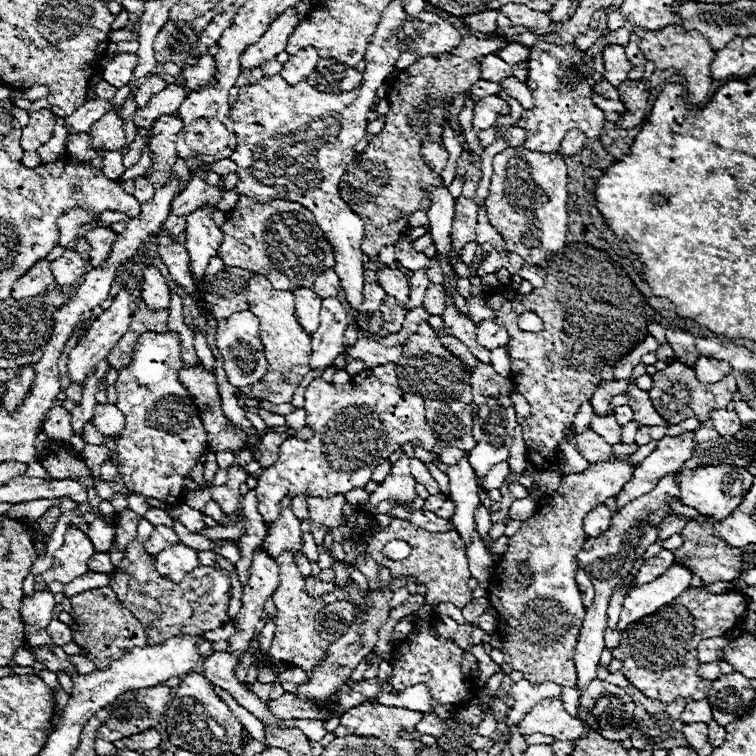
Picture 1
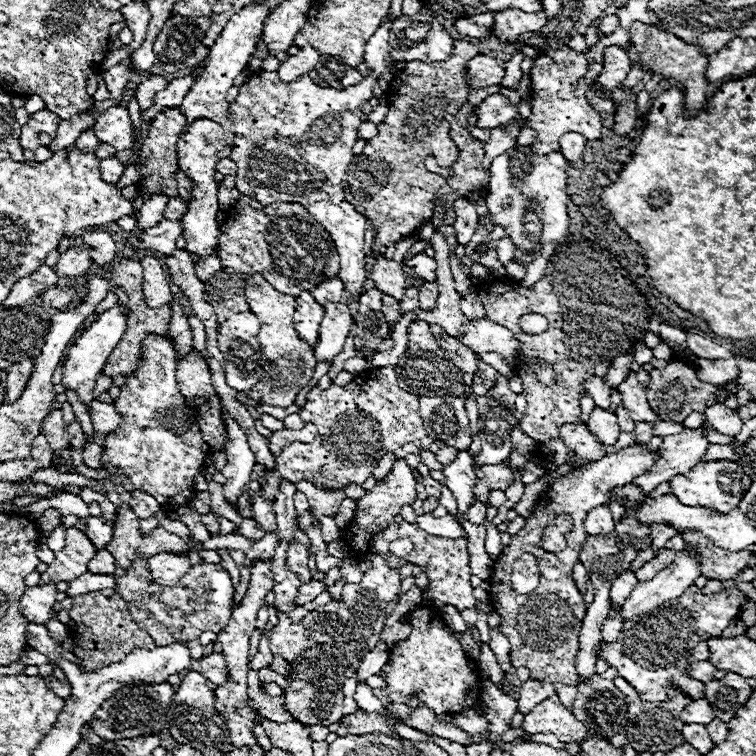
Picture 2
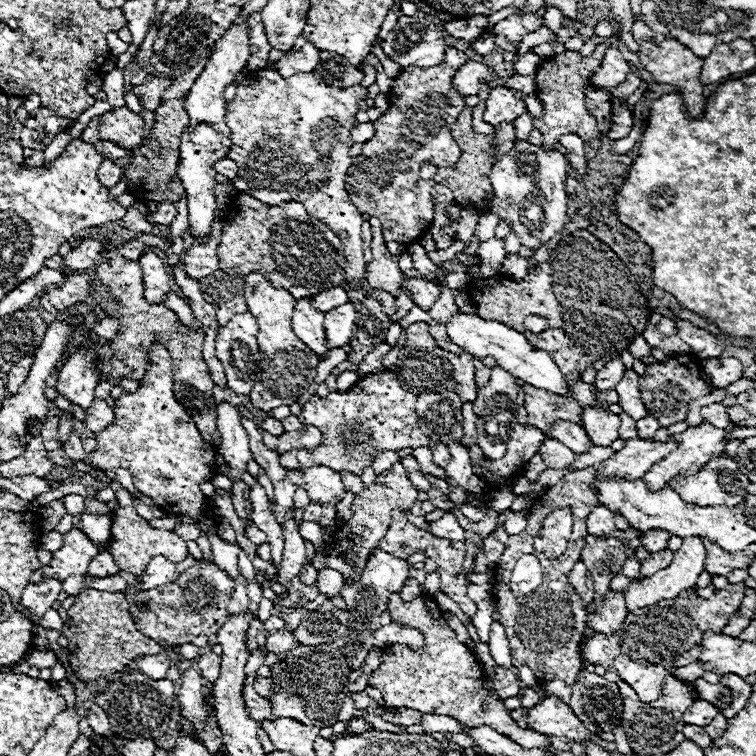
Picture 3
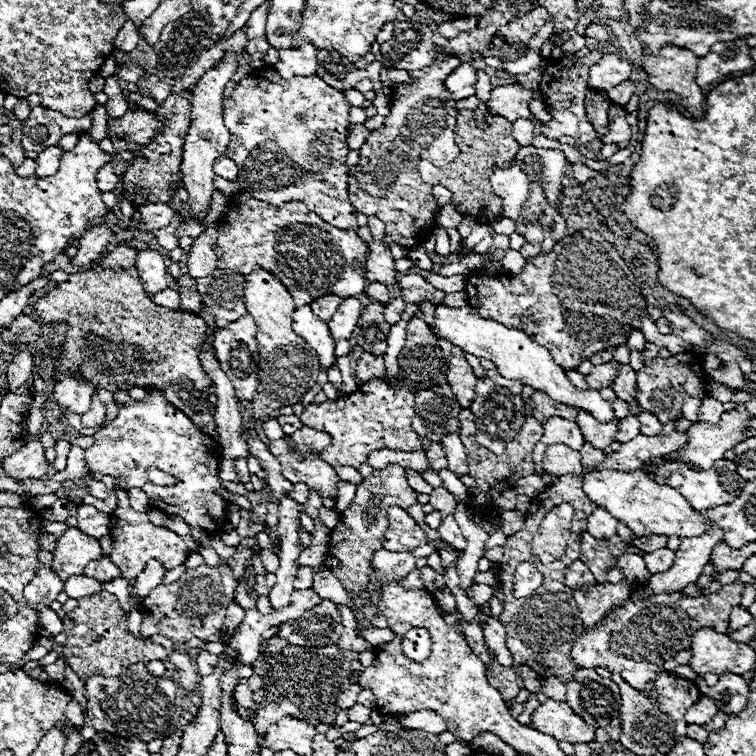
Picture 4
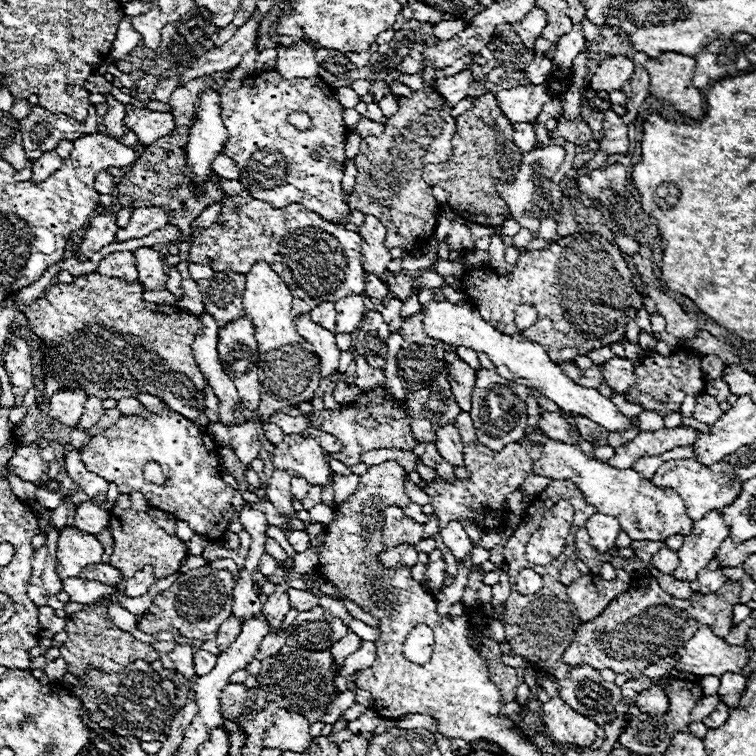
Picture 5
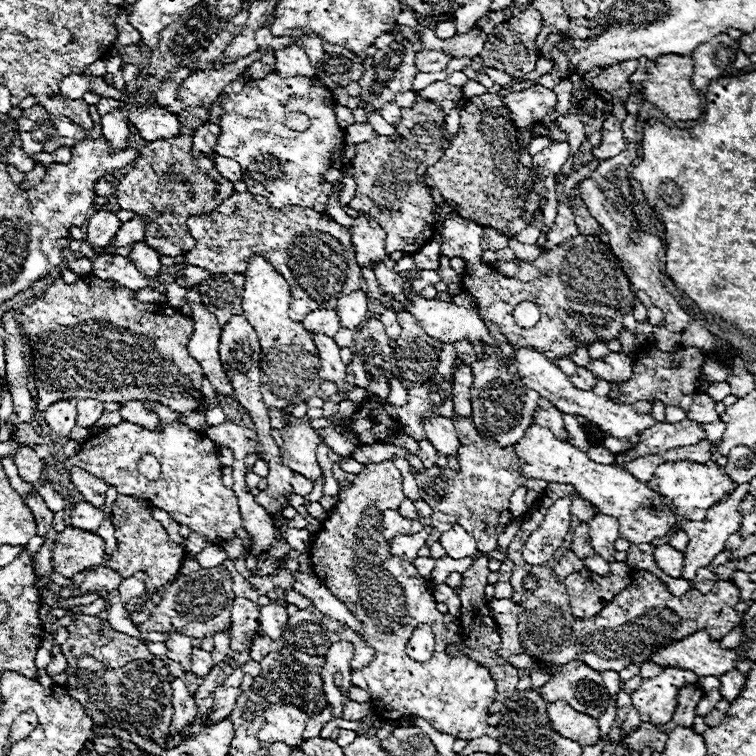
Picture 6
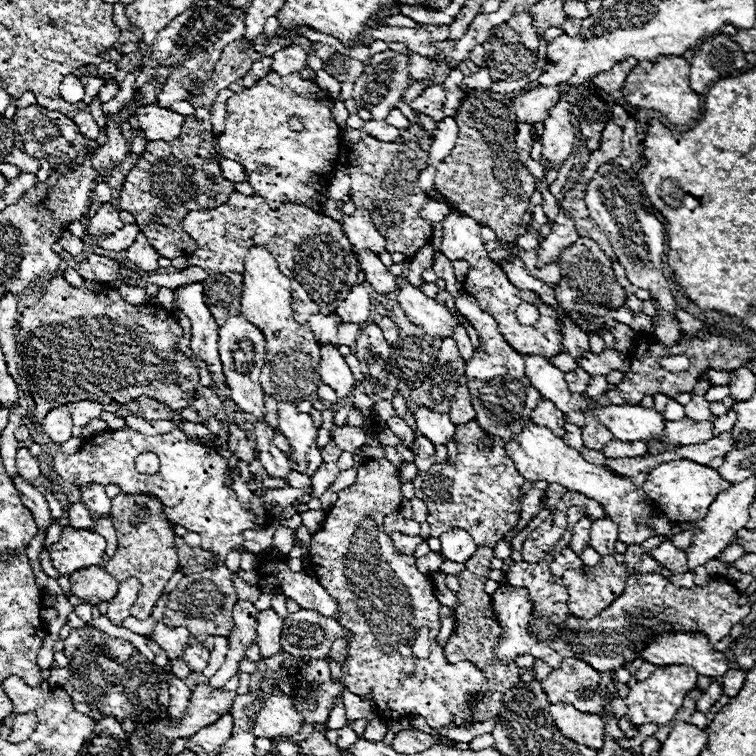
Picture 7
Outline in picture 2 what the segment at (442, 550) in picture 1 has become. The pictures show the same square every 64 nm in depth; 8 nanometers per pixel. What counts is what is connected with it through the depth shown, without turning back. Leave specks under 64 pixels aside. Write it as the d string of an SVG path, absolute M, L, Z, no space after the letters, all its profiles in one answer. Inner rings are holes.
M394 516L392 524L386 528L386 532L382 532L382 534L378 534L374 538L370 554L386 556L390 566L398 566L400 568L406 562L414 562L424 572L428 572L428 578L432 582L432 588L424 594L424 600L428 604L434 604L434 606L452 604L460 612L468 610L468 608L474 608L474 604L476 604L476 600L472 598L472 586L470 586L470 566L468 566L468 544L466 544L466 538L462 538L462 540L446 540L446 538L440 538L440 536L430 536L428 532L420 530L418 526L408 524L406 520L402 520L402 516ZM400 538L408 538L414 544L414 550L406 558L398 558L398 556L390 554L390 542L392 540L400 540Z

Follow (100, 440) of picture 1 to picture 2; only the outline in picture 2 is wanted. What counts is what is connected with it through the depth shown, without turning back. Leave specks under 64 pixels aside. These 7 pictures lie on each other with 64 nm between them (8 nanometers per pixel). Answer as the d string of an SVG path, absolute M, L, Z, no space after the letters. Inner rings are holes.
M68 392L68 402L70 402L70 406L72 406L72 410L74 410L74 416L76 416L76 420L80 422L84 434L86 434L86 436L94 436L96 432L94 432L94 428L92 428L90 414L88 414L86 406L78 400L78 394L76 394L76 392Z

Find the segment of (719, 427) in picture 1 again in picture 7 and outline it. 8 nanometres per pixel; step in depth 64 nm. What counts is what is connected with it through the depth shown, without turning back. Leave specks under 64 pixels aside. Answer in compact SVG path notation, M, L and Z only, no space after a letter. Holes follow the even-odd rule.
M692 396L692 400L684 406L684 412L688 418L692 420L710 420L714 414L708 410L708 402L702 398L702 396Z

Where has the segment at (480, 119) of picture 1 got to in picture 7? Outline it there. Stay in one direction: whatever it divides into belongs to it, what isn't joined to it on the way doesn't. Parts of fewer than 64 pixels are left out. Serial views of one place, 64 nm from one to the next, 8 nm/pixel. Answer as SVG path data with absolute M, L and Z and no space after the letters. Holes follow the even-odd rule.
M538 86L518 98L512 100L514 114L518 116L518 122L544 122L548 118L548 112L552 106L560 102L560 90L558 86Z

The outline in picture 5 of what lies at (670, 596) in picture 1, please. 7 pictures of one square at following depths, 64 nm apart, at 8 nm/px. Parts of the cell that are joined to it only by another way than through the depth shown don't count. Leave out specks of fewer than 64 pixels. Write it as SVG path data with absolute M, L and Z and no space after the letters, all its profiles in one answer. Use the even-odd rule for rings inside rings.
M710 510L702 520L692 524L692 534L684 538L680 556L680 568L674 578L678 580L696 580L698 572L714 558L724 538L728 538L730 526L724 522L722 510Z

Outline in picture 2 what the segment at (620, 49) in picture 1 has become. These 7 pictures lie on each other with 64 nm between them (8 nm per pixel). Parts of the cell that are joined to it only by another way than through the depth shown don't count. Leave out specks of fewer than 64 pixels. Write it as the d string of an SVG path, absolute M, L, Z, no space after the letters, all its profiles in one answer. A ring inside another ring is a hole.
M608 46L604 52L604 66L598 74L598 84L606 90L618 88L630 72L630 60L620 46Z

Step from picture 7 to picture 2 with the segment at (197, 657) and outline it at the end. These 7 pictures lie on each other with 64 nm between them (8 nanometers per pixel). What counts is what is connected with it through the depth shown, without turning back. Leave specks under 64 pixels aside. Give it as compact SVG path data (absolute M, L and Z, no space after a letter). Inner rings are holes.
M208 654L204 658L200 658L200 674L210 680L212 684L222 684L226 682L228 678L228 670L226 670L226 664L224 664L224 656L222 654Z

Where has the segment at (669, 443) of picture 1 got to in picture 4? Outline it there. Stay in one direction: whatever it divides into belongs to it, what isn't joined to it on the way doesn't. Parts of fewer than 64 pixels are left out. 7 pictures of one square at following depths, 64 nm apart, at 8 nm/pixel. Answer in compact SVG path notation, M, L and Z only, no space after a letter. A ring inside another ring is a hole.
M736 404L736 410L724 412L720 424L702 424L696 422L688 428L690 444L680 448L682 456L678 460L686 460L696 468L710 468L716 460L724 458L724 452L736 448L748 436L744 434L750 428L754 416L748 414L744 404Z

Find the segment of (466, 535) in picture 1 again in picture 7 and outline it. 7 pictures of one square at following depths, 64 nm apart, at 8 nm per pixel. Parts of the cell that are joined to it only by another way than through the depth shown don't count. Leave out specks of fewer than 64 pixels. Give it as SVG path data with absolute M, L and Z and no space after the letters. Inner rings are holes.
M420 406L414 412L414 420L416 420L416 430L420 434L424 434L430 442L438 444L448 444L448 440L454 436L456 426L450 422L448 414L442 412L434 412L426 406Z

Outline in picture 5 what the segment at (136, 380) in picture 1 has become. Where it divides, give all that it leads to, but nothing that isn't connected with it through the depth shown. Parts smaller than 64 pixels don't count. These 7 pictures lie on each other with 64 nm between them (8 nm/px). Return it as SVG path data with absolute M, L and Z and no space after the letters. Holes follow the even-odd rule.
M166 410L160 416L154 414L148 420L138 416L120 416L114 426L98 436L92 436L86 448L80 448L80 458L90 472L114 482L120 494L142 492L150 506L188 522L196 534L202 534L208 540L220 540L236 516L232 506L236 490L222 482L218 444L208 434L198 430L188 418L172 410ZM148 460L162 466L168 482L158 486L144 480L142 468Z

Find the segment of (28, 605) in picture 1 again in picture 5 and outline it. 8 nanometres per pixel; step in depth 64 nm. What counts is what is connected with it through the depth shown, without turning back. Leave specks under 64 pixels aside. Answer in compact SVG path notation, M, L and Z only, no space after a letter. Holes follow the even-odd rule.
M34 502L34 512L36 512L36 518L38 518L40 534L46 536L46 544L34 552L28 596L30 596L30 600L34 600L34 604L44 606L48 596L58 594L62 590L62 582L60 582L60 578L56 574L58 530L52 528L50 510L48 508L44 508L38 502Z

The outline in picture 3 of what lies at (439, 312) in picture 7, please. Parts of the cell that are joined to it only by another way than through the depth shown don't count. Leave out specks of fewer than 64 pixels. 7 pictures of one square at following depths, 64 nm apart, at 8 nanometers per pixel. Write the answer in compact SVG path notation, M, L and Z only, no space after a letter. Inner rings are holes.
M458 312L446 322L446 332L448 332L448 338L454 344L462 346L474 358L492 356L492 358L496 358L496 362L498 362L498 366L502 370L506 370L514 378L524 380L526 384L532 384L532 386L536 386L540 390L548 390L548 392L552 392L556 396L564 396L568 392L568 384L566 384L560 368L554 364L552 356L546 350L532 348L532 344L520 332L516 332L516 330L512 330L512 328L500 324L500 322L484 320L484 318L476 316L476 314Z

